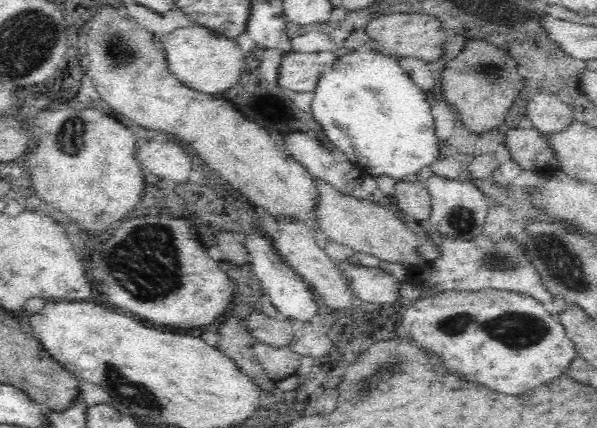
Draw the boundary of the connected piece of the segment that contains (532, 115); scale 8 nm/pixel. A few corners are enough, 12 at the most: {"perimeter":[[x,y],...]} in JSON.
{"perimeter":[[532,92],[525,116],[543,137],[574,122],[574,105]]}

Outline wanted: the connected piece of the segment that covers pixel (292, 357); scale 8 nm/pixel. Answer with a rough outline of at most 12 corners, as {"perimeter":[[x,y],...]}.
{"perimeter":[[256,340],[256,359],[265,374],[281,381],[294,375],[303,356],[288,345]]}

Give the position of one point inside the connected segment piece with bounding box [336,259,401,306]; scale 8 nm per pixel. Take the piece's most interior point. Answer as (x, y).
(373, 285)

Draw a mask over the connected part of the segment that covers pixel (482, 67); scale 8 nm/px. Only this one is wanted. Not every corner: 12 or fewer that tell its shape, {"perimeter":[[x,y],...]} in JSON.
{"perimeter":[[467,40],[444,100],[476,134],[504,122],[524,75],[507,51]]}

